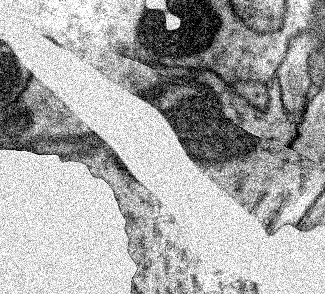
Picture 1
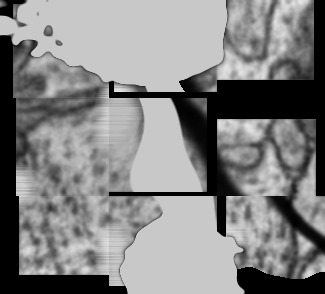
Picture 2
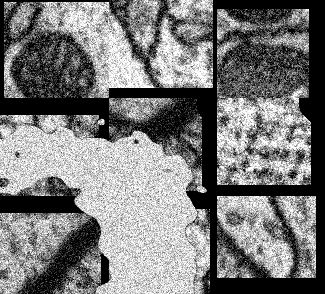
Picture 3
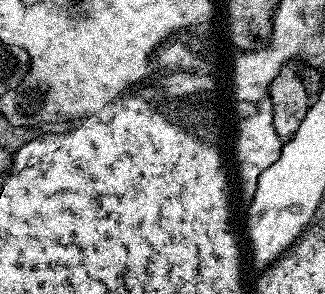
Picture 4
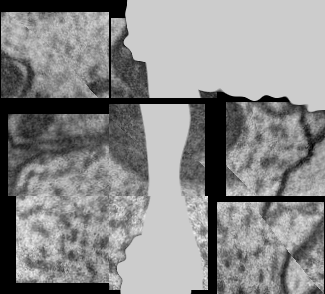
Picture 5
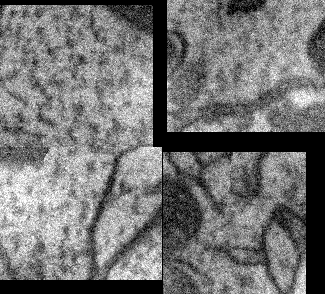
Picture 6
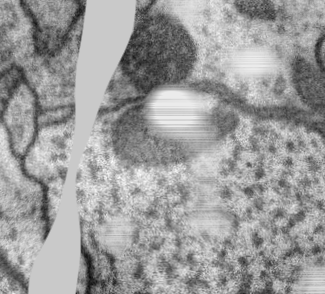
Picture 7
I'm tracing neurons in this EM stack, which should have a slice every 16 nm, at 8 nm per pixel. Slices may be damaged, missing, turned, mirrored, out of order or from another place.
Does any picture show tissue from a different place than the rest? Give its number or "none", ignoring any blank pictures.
none

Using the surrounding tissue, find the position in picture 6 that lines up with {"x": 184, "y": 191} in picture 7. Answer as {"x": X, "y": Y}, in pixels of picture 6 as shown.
{"x": 140, "y": 60}

